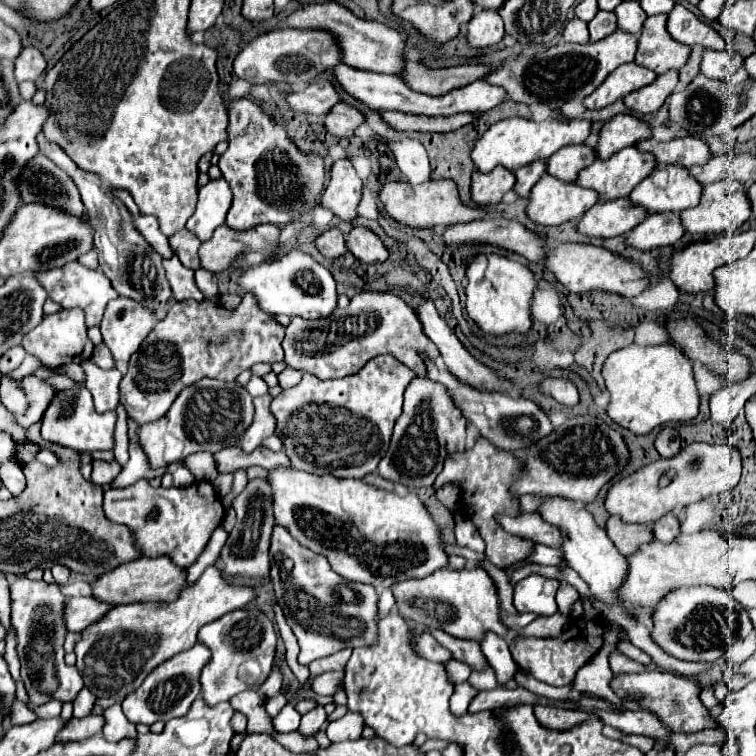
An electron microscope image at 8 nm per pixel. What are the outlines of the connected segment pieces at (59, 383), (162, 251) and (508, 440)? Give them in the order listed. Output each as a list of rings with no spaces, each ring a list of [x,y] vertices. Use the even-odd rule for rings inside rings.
[[[51,376],[51,378],[45,378],[45,382],[49,382],[55,390],[65,390],[65,388],[81,388],[83,384],[75,384],[71,378],[67,376]]]
[[[137,216],[133,218],[133,226],[139,230],[139,234],[153,246],[153,250],[163,256],[163,258],[171,258],[173,256],[173,250],[167,242],[167,236],[159,230],[159,222],[157,218],[151,218],[151,216]]]
[[[421,354],[421,358],[423,358],[425,368],[427,368],[427,378],[433,380],[433,382],[443,384],[443,386],[447,388],[449,396],[453,398],[455,406],[459,406],[459,410],[463,412],[463,416],[467,418],[467,422],[471,422],[471,424],[479,430],[479,436],[487,438],[495,448],[499,448],[499,450],[519,450],[519,446],[527,446],[527,442],[529,442],[529,440],[513,438],[513,436],[509,436],[509,434],[505,432],[503,420],[509,420],[509,418],[517,418],[517,416],[523,416],[523,414],[529,416],[529,418],[533,418],[533,422],[535,422],[533,436],[535,436],[535,438],[541,438],[543,434],[547,434],[547,432],[553,430],[549,418],[545,416],[545,412],[543,412],[535,402],[525,400],[525,398],[515,398],[515,396],[509,396],[509,394],[505,394],[505,392],[475,390],[475,388],[471,388],[471,386],[463,386],[449,370],[439,370],[437,364],[435,364],[433,360],[429,360],[427,356],[423,356],[423,354]]]

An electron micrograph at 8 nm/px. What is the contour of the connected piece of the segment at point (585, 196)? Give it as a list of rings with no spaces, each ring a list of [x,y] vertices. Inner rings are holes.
[[[543,174],[531,188],[525,214],[535,224],[559,226],[563,222],[579,220],[597,198],[599,196],[593,190],[583,190],[573,182],[559,182],[557,178]]]

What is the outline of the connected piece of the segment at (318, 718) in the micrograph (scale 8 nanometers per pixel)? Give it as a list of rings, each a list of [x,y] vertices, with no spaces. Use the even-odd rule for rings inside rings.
[[[315,706],[311,712],[307,712],[305,716],[301,716],[301,726],[299,726],[297,732],[301,736],[305,736],[305,738],[315,736],[321,730],[321,726],[323,726],[325,720],[327,720],[327,714],[325,714],[323,706]]]

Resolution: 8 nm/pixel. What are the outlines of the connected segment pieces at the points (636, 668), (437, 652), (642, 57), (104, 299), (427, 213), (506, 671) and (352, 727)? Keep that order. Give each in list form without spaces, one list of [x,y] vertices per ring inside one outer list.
[[[617,650],[611,652],[611,656],[609,656],[609,666],[611,666],[611,670],[613,670],[615,674],[623,674],[623,672],[643,672],[643,670],[645,670],[643,664],[639,664],[639,662],[627,658],[627,656],[623,656],[623,654],[617,652]]]
[[[413,634],[413,640],[415,640],[417,652],[431,662],[449,662],[453,658],[453,654],[449,650],[445,650],[443,646],[439,646],[435,642],[435,638],[429,638],[429,634],[423,634],[423,636]]]
[[[667,14],[649,16],[643,24],[643,32],[639,38],[639,48],[635,62],[643,68],[653,70],[655,74],[665,74],[667,70],[679,70],[687,62],[687,46],[679,46],[679,42],[671,42],[667,34]]]
[[[69,262],[67,266],[61,266],[59,270],[35,272],[35,278],[47,290],[47,294],[49,294],[49,298],[53,302],[61,304],[63,308],[81,308],[85,312],[85,324],[87,324],[87,328],[99,326],[107,302],[119,296],[103,272],[99,272],[99,270],[87,270],[79,262]]]
[[[427,180],[421,184],[385,182],[377,194],[379,194],[379,202],[383,204],[387,216],[391,216],[399,224],[405,224],[411,228],[451,226],[457,222],[471,222],[477,218],[485,218],[485,212],[481,208],[471,208],[471,206],[465,206],[463,202],[459,202],[453,182],[443,182],[443,180]]]
[[[487,632],[487,634],[481,638],[479,644],[481,644],[483,656],[487,658],[489,666],[491,666],[491,668],[495,670],[495,674],[497,674],[497,682],[499,682],[499,684],[509,682],[509,680],[515,676],[515,672],[517,672],[517,664],[515,664],[515,660],[513,660],[511,652],[509,652],[507,642],[505,642],[501,636]]]
[[[347,712],[335,722],[329,722],[327,726],[327,738],[331,742],[343,742],[343,740],[359,740],[363,732],[363,716]]]

